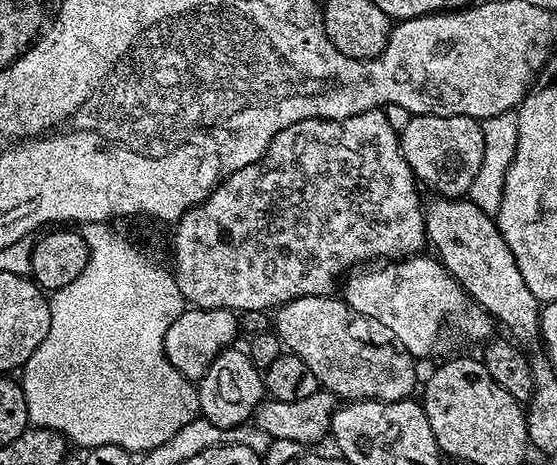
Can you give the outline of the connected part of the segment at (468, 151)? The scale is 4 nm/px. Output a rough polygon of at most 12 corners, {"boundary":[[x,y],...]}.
{"boundary":[[411,115],[398,144],[415,180],[465,196],[484,159],[481,122]]}

